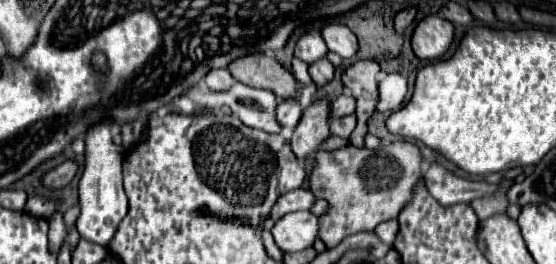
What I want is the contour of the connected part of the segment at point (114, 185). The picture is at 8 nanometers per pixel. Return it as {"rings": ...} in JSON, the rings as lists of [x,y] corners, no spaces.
{"rings":[[[101,123],[91,127],[85,137],[85,169],[79,181],[79,207],[81,215],[77,219],[77,231],[83,239],[107,247],[127,215],[127,197],[121,181],[121,165],[123,165],[123,147],[113,145],[111,141],[111,123]]]}

